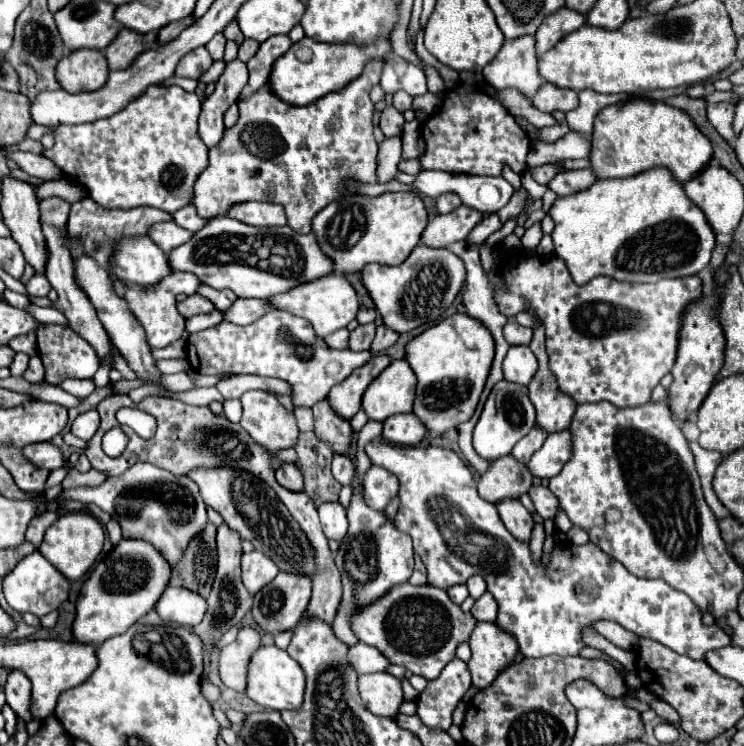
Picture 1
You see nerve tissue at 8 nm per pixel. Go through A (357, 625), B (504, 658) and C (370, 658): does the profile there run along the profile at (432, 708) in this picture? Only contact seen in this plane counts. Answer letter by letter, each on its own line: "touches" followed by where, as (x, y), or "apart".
A: touches (441, 670)
B: touches (468, 674)
C: apart

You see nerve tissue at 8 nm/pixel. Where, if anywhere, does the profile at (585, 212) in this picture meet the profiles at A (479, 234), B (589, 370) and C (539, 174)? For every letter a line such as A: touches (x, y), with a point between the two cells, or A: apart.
A: apart
B: touches (615, 279)
C: apart

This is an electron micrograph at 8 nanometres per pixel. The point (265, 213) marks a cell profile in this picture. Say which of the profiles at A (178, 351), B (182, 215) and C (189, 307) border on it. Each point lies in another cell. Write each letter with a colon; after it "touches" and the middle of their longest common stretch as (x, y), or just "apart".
A: apart
B: apart
C: apart

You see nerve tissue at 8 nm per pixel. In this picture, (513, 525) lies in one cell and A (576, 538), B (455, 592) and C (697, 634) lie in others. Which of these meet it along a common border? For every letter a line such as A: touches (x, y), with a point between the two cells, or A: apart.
A: apart
B: apart
C: touches (507, 529)

